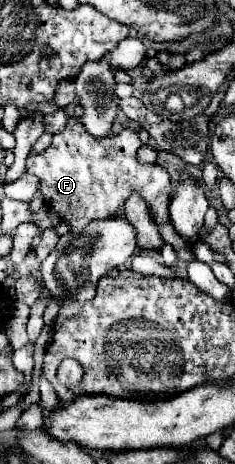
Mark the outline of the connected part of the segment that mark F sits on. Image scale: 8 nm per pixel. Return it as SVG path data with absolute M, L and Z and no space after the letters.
M71 118L67 127L60 133L53 135L52 144L42 154L30 154L26 160L26 172L38 176L42 180L40 194L46 200L46 206L62 216L62 220L70 226L72 232L80 232L92 220L110 218L122 212L124 202L132 192L140 192L148 206L154 208L156 224L170 224L168 218L168 202L170 202L170 176L158 164L142 164L136 160L136 150L140 148L138 132L124 128L118 136L108 138L92 138L83 125L76 118Z

